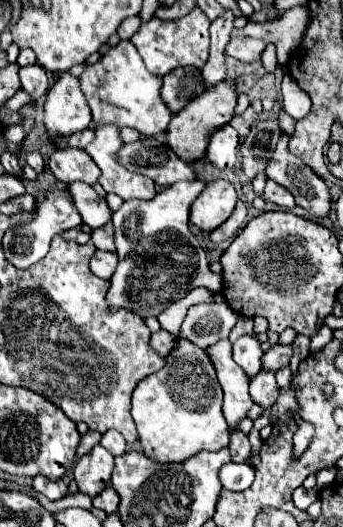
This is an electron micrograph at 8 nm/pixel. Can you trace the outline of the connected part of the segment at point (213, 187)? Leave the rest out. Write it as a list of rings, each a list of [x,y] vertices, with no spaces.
[[[228,180],[208,182],[204,192],[190,206],[190,222],[204,232],[212,232],[228,220],[236,206],[236,190]]]

